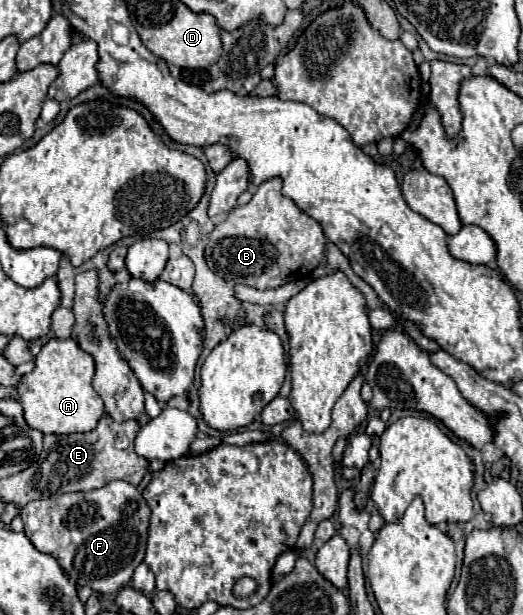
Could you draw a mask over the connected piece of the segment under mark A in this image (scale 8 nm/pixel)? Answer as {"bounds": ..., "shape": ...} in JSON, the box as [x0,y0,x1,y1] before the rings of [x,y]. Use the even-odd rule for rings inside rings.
{"bounds":[18,338,104,434],"shape":[[[52,338],[42,346],[34,364],[36,364],[34,370],[30,374],[24,374],[22,384],[18,386],[20,404],[24,408],[24,418],[26,418],[28,426],[34,430],[40,430],[42,434],[76,434],[76,432],[94,430],[94,426],[98,424],[98,420],[104,414],[102,398],[92,388],[94,358],[88,352],[84,352],[74,338],[68,338],[68,340]]]}

